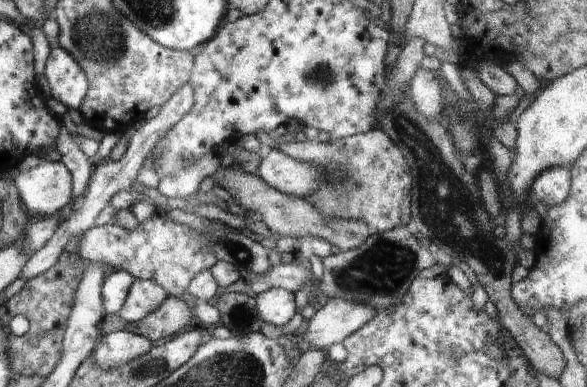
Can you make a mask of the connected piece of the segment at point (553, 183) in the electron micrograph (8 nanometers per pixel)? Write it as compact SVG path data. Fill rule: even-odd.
M554 167L538 175L531 184L537 200L549 208L561 205L571 189L570 167Z

